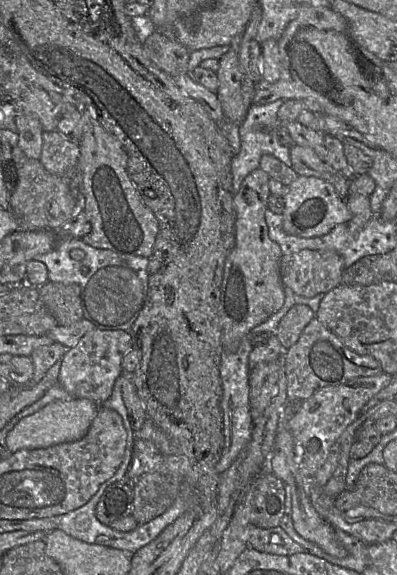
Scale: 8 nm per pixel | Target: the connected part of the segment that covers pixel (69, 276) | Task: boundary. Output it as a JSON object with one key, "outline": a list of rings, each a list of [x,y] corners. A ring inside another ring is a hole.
{"outline":[[[61,237],[55,248],[46,254],[38,254],[34,260],[44,263],[48,269],[48,281],[63,284],[78,284],[81,288],[83,318],[90,321],[100,330],[126,330],[129,331],[139,316],[148,295],[148,265],[149,258],[133,254],[118,253],[108,249],[95,248],[82,239]],[[74,249],[84,251],[85,258],[76,261],[70,257]]]}

